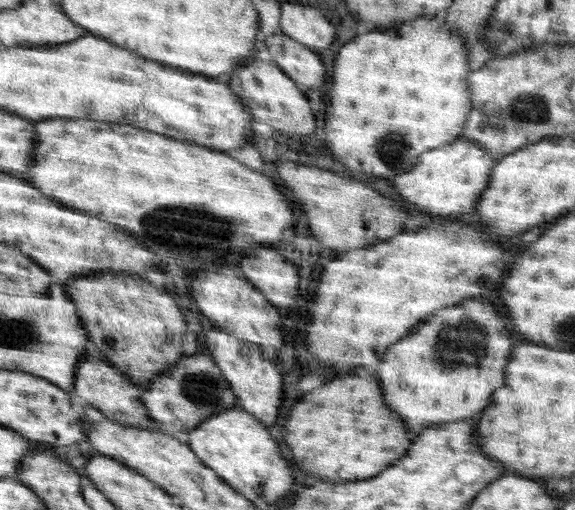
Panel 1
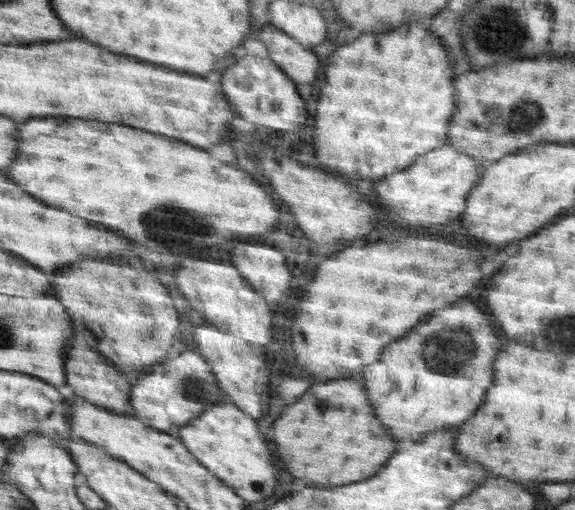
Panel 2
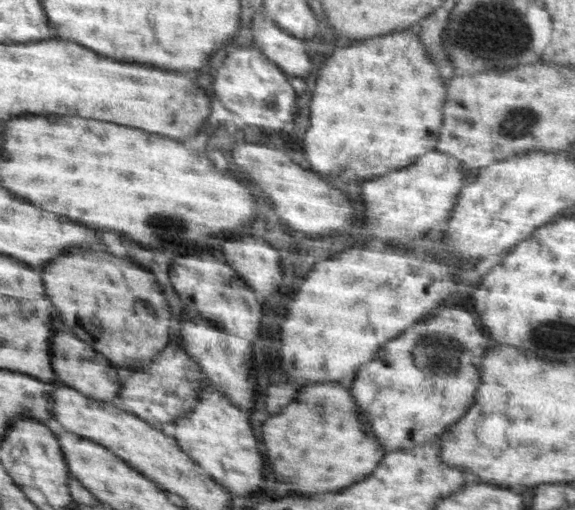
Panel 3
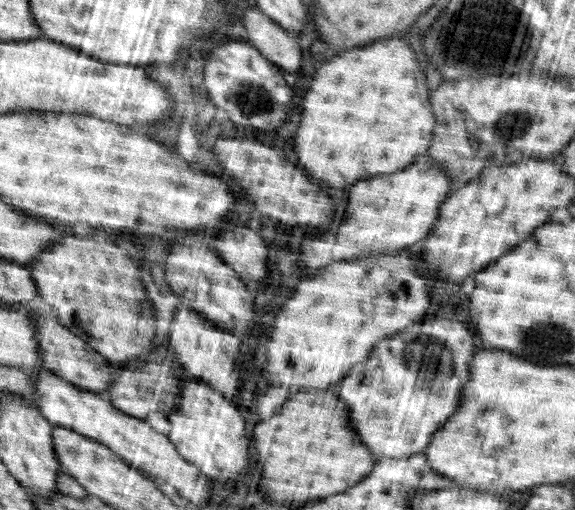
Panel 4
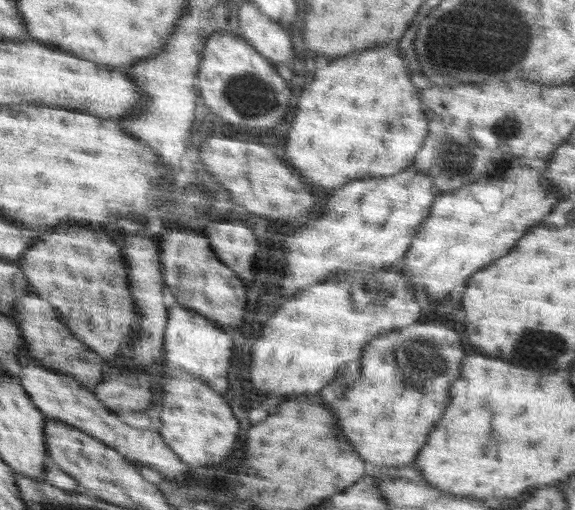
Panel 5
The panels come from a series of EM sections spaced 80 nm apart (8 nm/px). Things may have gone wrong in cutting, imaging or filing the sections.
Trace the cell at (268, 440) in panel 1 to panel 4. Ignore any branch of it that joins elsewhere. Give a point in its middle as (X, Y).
(206, 430)

